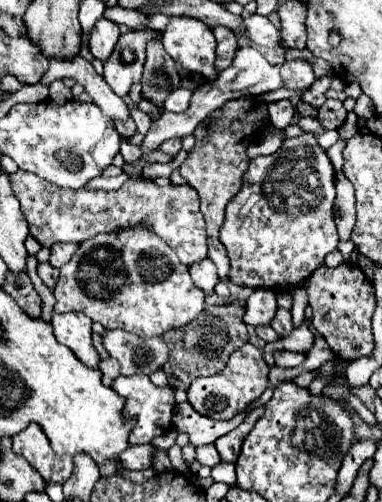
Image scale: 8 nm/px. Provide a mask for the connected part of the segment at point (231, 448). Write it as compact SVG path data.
M262 407L254 409L252 413L248 413L248 417L246 417L234 431L230 431L228 435L224 435L224 437L220 437L220 439L216 441L216 449L218 449L220 457L222 457L222 461L232 463L237 461L238 451L240 451L240 447L242 447L242 439L246 437L246 431L248 431L250 427L254 427L254 419L258 417L258 411L262 411Z

